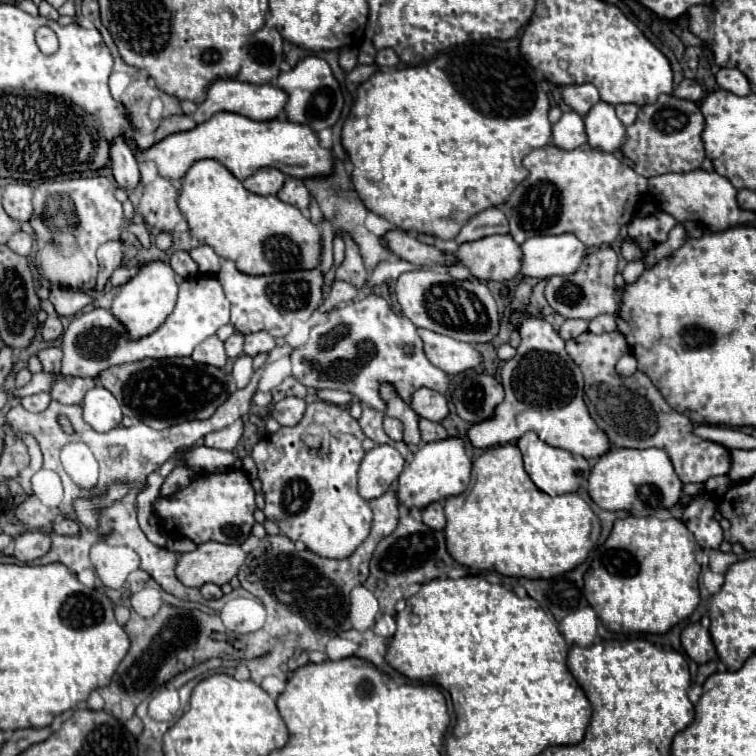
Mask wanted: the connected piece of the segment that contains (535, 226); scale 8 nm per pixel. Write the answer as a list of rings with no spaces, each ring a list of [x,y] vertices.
[[[588,143],[578,149],[564,151],[556,145],[534,149],[524,157],[530,175],[512,191],[510,199],[500,205],[510,223],[510,235],[516,243],[524,243],[534,235],[572,233],[586,247],[612,243],[622,227],[624,205],[636,197],[636,207],[648,193],[648,181],[612,153],[592,149]]]

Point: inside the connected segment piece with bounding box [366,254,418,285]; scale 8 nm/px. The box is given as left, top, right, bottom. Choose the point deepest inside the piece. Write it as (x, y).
(390, 269)

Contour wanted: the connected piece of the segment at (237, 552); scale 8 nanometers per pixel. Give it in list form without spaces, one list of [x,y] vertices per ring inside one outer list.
[[[216,541],[200,543],[194,551],[184,553],[176,565],[176,577],[186,587],[202,587],[204,583],[224,585],[238,573],[246,553],[240,545],[224,545]]]

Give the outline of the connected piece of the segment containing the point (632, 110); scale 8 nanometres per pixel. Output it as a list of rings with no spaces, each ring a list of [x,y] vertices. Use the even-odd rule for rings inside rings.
[[[618,105],[618,107],[616,107],[616,115],[620,117],[620,121],[622,121],[624,127],[628,127],[628,125],[634,123],[636,111],[638,111],[636,105]]]

